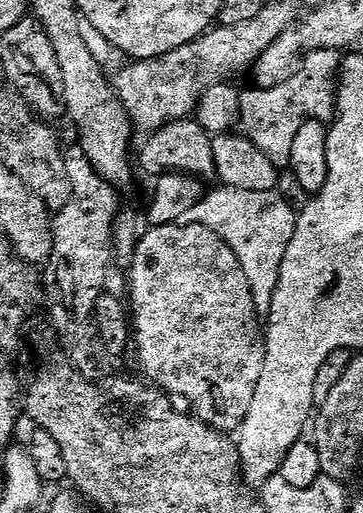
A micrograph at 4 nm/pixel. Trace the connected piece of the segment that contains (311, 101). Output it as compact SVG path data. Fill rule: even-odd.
M321 49L307 54L298 72L272 89L258 87L240 91L241 112L236 122L238 133L253 142L278 170L291 166L291 149L304 122L325 122L334 115L337 88L329 82L329 78L338 75L342 59L340 50Z

